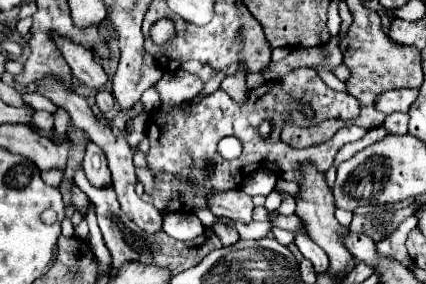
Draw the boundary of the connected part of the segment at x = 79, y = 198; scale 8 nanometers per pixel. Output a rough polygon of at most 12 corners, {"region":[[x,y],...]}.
{"region":[[72,189],[74,209],[86,213],[88,197],[78,189]]}

